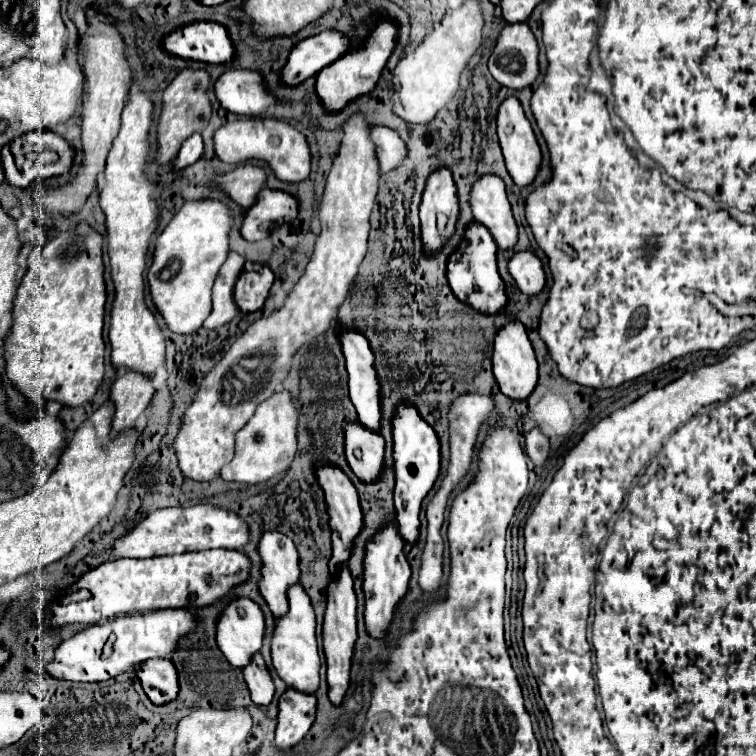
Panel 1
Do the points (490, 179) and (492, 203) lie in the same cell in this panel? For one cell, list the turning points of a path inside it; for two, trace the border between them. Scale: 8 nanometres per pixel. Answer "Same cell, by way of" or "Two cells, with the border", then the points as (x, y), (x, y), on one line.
Same cell, by way of (495, 200)

